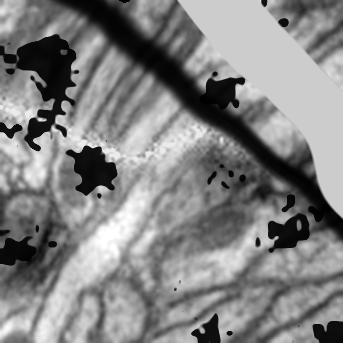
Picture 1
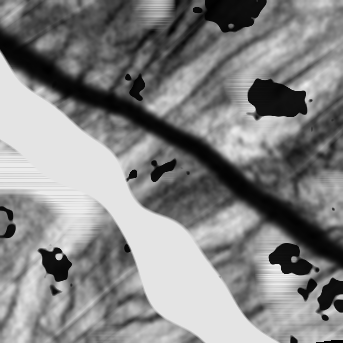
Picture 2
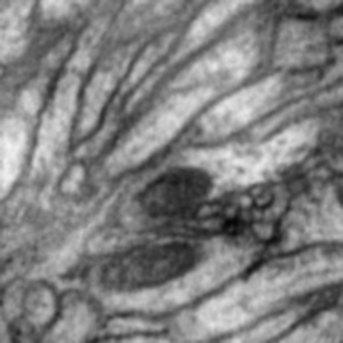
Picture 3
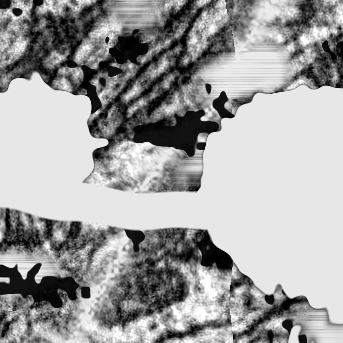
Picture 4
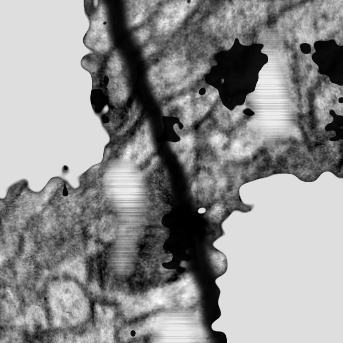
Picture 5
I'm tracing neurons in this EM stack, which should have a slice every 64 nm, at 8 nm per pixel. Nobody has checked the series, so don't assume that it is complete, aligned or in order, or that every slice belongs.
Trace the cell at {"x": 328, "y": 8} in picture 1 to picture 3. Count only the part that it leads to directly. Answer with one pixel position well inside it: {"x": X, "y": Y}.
{"x": 236, "y": 110}

